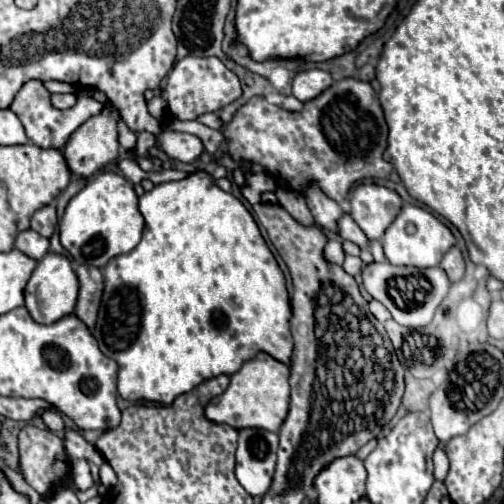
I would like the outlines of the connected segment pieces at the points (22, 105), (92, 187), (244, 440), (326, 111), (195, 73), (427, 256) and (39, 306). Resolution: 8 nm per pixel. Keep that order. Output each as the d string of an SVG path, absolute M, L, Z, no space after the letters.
M28 81L20 91L18 95L14 97L10 109L18 115L18 119L22 121L24 129L26 129L26 135L28 139L38 145L38 147L44 147L44 149L62 149L68 141L68 137L84 123L88 121L90 117L98 115L102 111L102 105L94 99L94 97L88 97L88 95L82 95L78 93L78 101L74 107L66 109L66 111L60 111L60 109L54 109L50 105L50 93L42 87L42 81Z
M106 171L90 177L76 193L60 221L60 243L76 263L104 267L112 257L130 253L142 239L144 219L138 211L138 197L130 181L118 171Z
M242 429L236 449L236 479L252 495L262 497L274 477L278 435L266 429Z
M348 77L348 79L340 79L338 83L332 83L318 97L314 97L312 101L306 101L304 109L298 113L290 113L278 105L270 105L264 101L264 97L252 97L246 105L242 105L236 111L232 121L226 125L224 133L230 139L228 151L234 159L244 159L244 161L264 165L266 173L270 173L280 183L296 191L302 191L310 181L316 181L322 187L322 191L338 203L346 199L346 193L356 181L368 179L368 177L386 179L394 169L382 157L388 145L386 143L388 125L386 125L378 95L368 81L362 81L356 77Z
M184 57L180 59L170 75L168 85L164 89L164 97L168 101L168 113L180 121L198 119L204 113L218 113L232 101L242 95L240 79L234 71L230 71L218 57Z
M410 203L402 205L402 211L398 213L398 217L392 221L392 225L386 229L382 237L384 255L392 265L408 265L420 269L436 267L452 245L454 245L452 231L442 221L438 221L430 211Z
M48 253L46 257L42 257L24 289L24 297L26 297L26 309L36 323L50 325L66 315L72 315L78 299L78 277L72 271L70 261L64 255L56 253Z

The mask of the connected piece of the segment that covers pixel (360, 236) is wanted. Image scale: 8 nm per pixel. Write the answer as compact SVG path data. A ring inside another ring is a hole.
M342 215L340 217L340 221L338 221L338 235L348 239L348 241L352 241L352 243L356 243L360 249L368 247L366 235L362 233L362 229L358 229L358 225L352 221L350 215Z

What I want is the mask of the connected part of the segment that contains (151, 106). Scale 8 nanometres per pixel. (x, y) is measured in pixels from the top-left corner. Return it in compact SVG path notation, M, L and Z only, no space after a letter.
M154 97L154 99L150 99L150 101L148 101L148 111L150 111L152 117L162 119L164 113L166 113L166 101L164 101L162 97Z

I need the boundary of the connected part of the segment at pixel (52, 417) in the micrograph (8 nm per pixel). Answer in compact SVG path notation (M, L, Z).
M46 411L46 413L42 415L42 421L44 421L44 423L48 425L48 429L54 431L54 433L62 433L62 431L64 431L64 421L62 421L60 413L56 413L56 411Z

